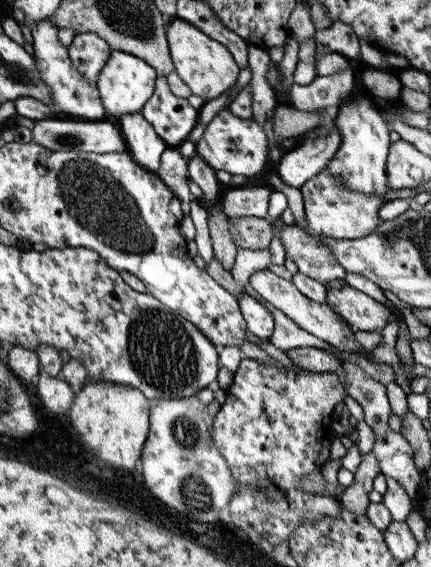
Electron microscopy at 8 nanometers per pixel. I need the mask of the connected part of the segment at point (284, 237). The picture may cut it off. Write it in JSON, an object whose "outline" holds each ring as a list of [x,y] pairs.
{"outline":[[[284,223],[281,230],[281,243],[284,245],[289,257],[297,265],[299,272],[307,277],[315,279],[315,281],[321,282],[323,285],[333,279],[344,279],[346,269],[335,259],[332,254],[332,249],[315,236],[310,236],[300,223],[295,223],[291,226]]]}

